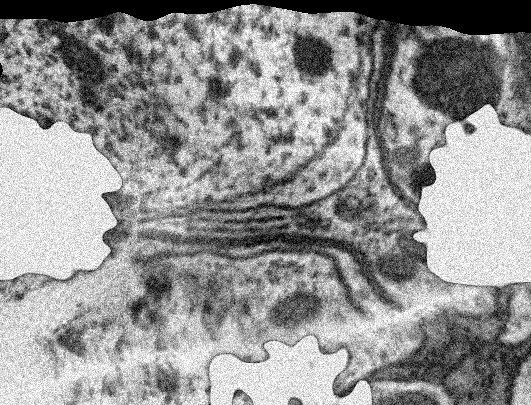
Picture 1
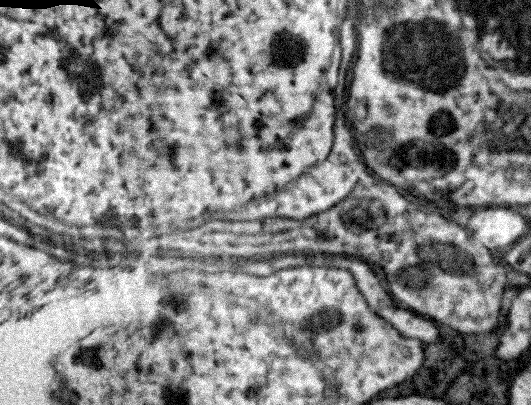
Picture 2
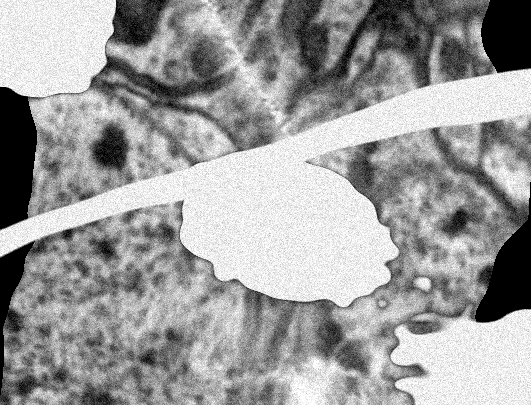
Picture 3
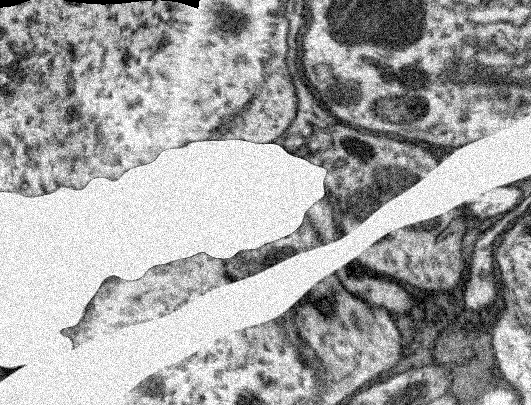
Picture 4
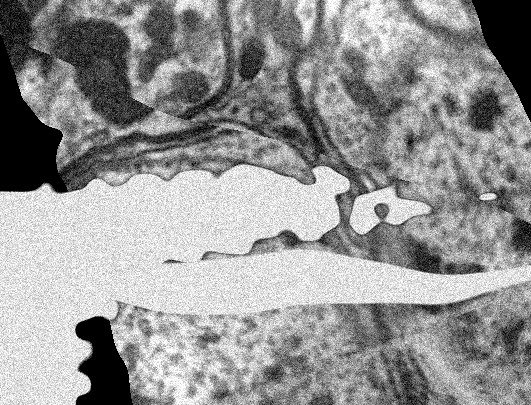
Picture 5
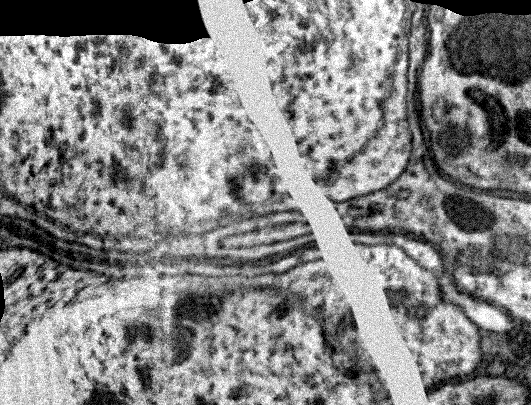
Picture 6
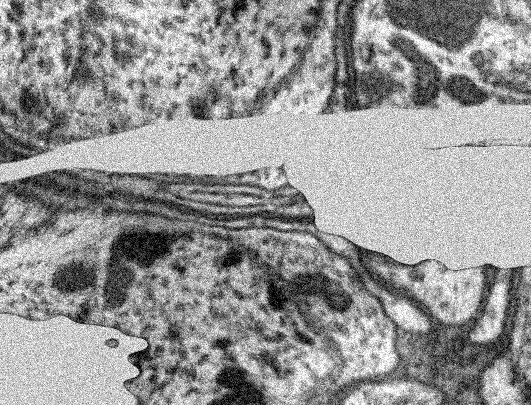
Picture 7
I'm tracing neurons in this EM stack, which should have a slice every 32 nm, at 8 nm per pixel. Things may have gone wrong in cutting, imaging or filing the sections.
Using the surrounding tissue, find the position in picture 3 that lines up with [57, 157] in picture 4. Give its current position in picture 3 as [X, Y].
[181, 385]

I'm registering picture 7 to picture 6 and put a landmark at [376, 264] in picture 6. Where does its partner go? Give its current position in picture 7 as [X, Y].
[289, 249]

